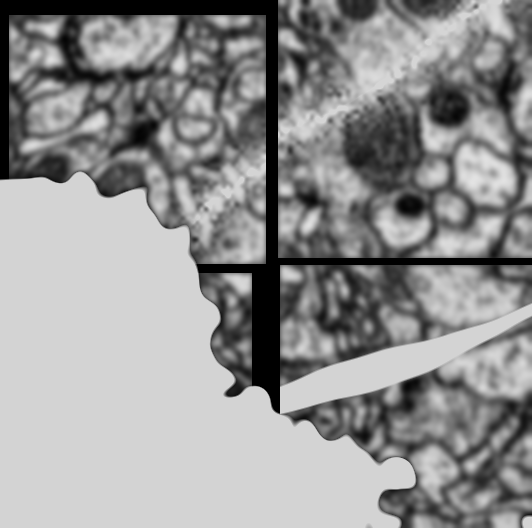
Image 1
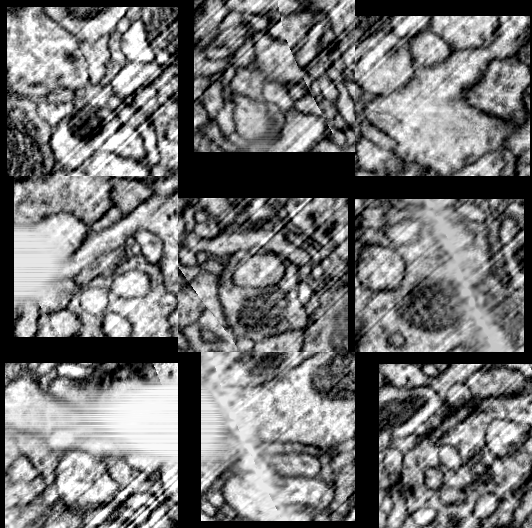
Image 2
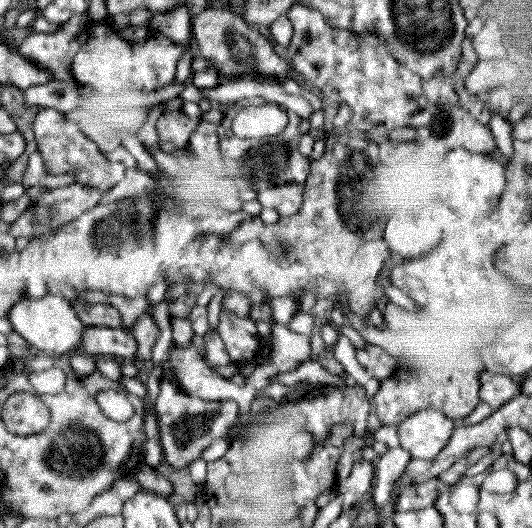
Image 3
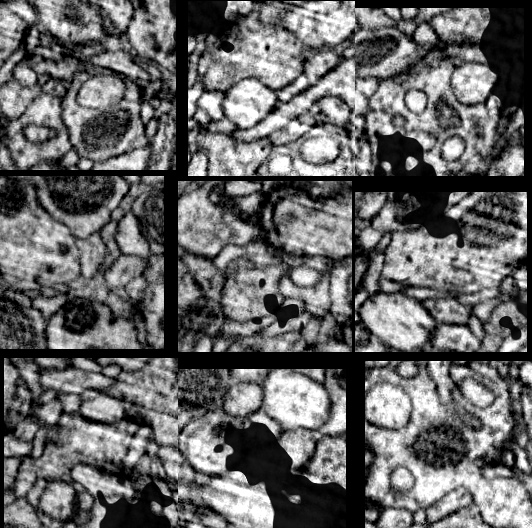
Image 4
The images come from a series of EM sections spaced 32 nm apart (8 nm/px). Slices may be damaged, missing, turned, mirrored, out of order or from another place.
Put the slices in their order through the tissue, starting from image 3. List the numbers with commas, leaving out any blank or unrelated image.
3, 2, 4, 1

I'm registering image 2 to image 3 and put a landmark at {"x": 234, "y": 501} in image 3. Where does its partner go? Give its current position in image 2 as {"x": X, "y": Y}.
{"x": 431, "y": 492}

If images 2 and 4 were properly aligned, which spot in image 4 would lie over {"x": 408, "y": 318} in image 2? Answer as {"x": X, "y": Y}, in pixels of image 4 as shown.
{"x": 414, "y": 454}

